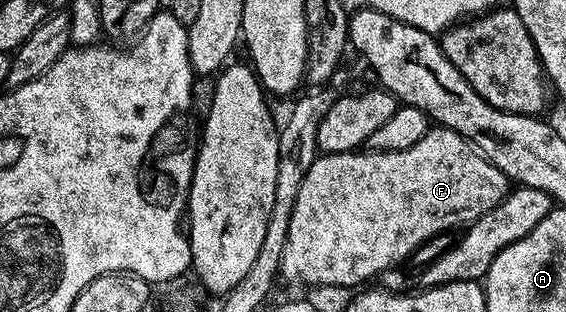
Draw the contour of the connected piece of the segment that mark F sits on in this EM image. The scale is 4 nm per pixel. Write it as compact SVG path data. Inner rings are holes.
M433 125L418 140L418 144L410 144L405 150L381 150L379 152L349 152L346 154L321 153L313 160L301 188L298 189L297 200L294 201L293 215L290 216L289 234L286 236L285 250L282 252L279 277L288 282L297 282L300 286L356 286L359 282L368 282L372 277L383 275L384 271L398 265L415 255L423 242L431 240L435 234L443 230L452 230L455 226L463 227L471 224L475 218L481 218L490 208L494 208L504 199L510 189L508 177L490 160L485 158L472 143L464 139L458 132L448 130L444 126Z

